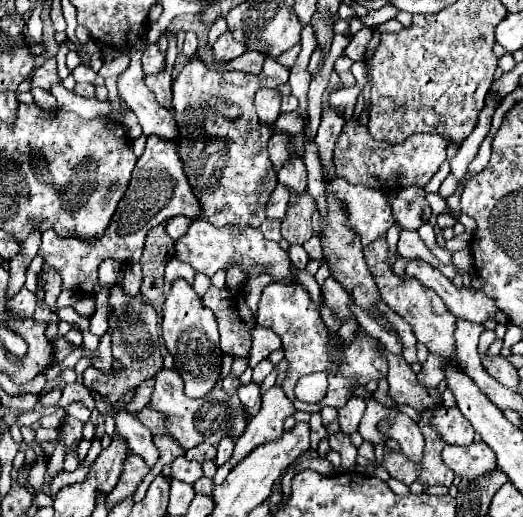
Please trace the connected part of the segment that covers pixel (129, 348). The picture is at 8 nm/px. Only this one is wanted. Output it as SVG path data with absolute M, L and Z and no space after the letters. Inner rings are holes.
M114 284L108 292L108 302L110 302L110 326L108 334L112 336L112 356L122 364L120 370L112 368L110 374L105 374L100 370L89 367L84 373L84 385L89 389L98 390L100 394L108 396L112 404L116 404L120 398L126 396L128 390L138 386L142 380L148 380L156 374L156 370L162 368L162 354L158 348L158 316L154 306L140 302L140 294L134 298L128 296L122 288L122 284Z

